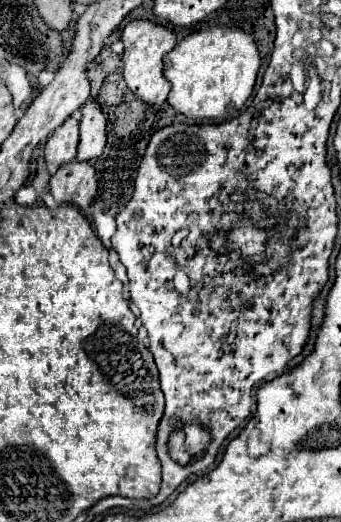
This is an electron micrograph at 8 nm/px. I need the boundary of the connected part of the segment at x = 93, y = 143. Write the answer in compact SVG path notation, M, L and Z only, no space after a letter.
M88 98L80 112L80 144L76 158L94 160L106 146L106 114L102 112L98 98Z

